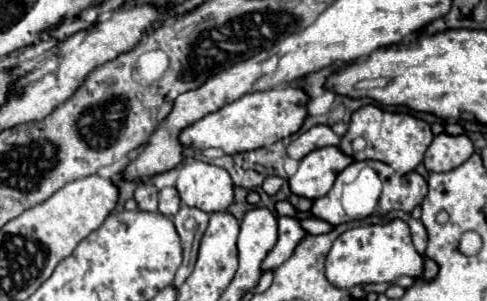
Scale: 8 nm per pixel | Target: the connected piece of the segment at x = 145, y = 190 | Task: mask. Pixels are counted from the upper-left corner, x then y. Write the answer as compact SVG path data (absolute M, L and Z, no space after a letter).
M139 184L133 194L139 210L157 212L157 188L155 184Z

